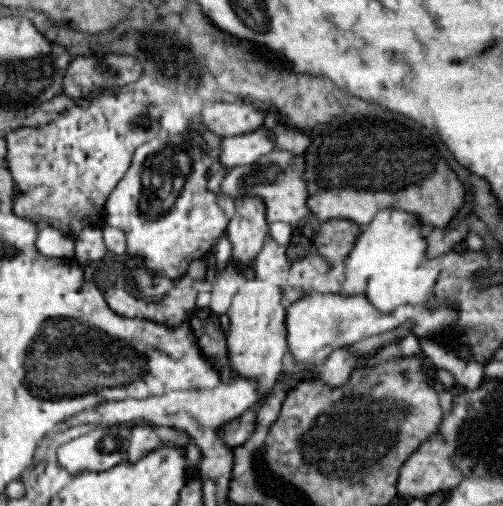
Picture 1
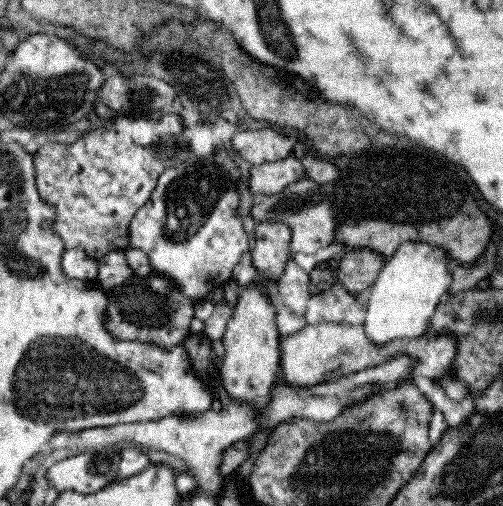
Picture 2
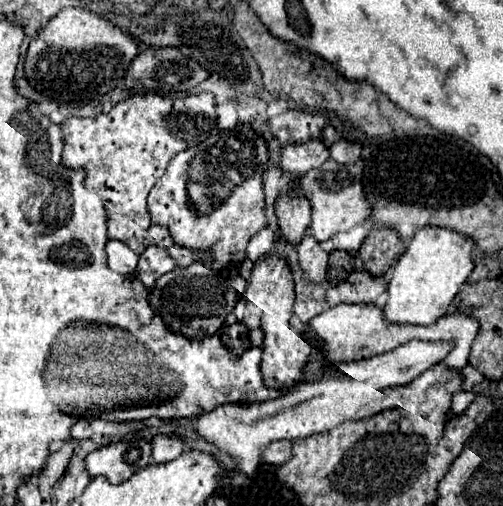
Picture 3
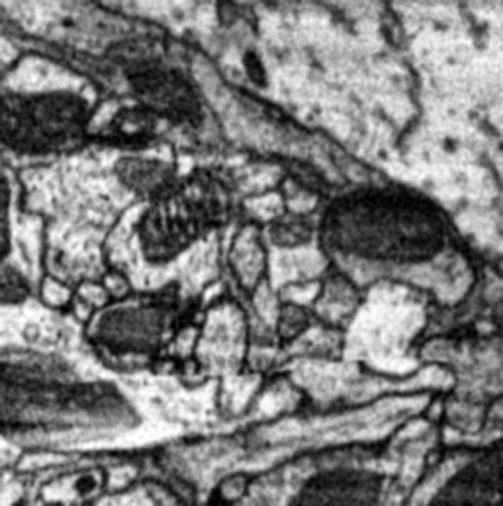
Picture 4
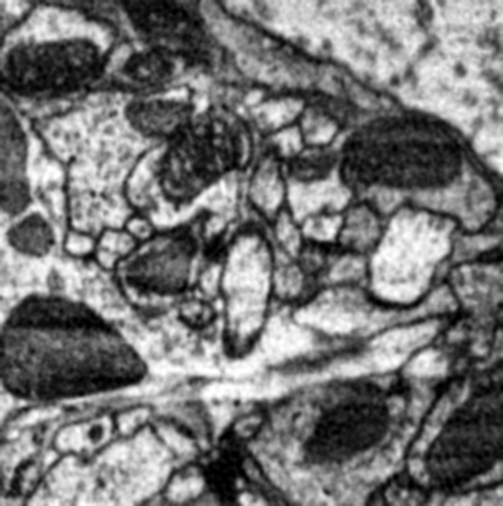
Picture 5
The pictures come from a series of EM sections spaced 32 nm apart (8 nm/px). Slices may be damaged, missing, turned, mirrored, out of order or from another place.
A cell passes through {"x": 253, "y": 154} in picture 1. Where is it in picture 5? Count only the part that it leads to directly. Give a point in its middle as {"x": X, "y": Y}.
{"x": 289, "y": 141}

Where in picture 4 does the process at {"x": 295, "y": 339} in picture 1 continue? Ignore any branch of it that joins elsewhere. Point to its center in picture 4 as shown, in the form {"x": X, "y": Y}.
{"x": 331, "y": 379}

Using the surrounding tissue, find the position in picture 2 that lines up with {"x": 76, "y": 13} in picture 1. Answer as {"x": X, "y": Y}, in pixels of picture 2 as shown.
{"x": 107, "y": 36}

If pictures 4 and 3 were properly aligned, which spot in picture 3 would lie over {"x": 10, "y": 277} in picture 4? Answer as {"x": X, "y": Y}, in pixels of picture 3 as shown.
{"x": 77, "y": 244}

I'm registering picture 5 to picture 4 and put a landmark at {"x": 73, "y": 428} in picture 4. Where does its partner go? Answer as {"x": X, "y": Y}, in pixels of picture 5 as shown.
{"x": 79, "y": 380}

